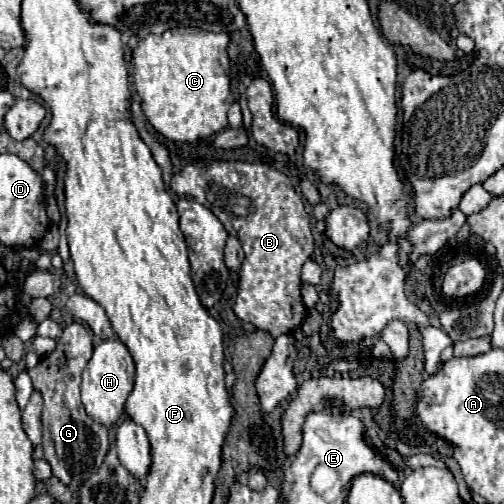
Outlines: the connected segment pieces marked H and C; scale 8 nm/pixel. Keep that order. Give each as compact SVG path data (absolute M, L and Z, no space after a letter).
M118 336L102 340L94 346L92 358L82 372L82 402L86 412L102 426L112 426L124 412L124 404L134 386L134 362L128 348L118 340Z
M172 28L164 34L150 34L138 42L132 50L132 84L142 100L142 110L148 122L168 140L174 142L194 142L200 138L208 138L228 126L226 112L230 108L230 60L226 54L228 34L224 32L206 32L198 28Z

